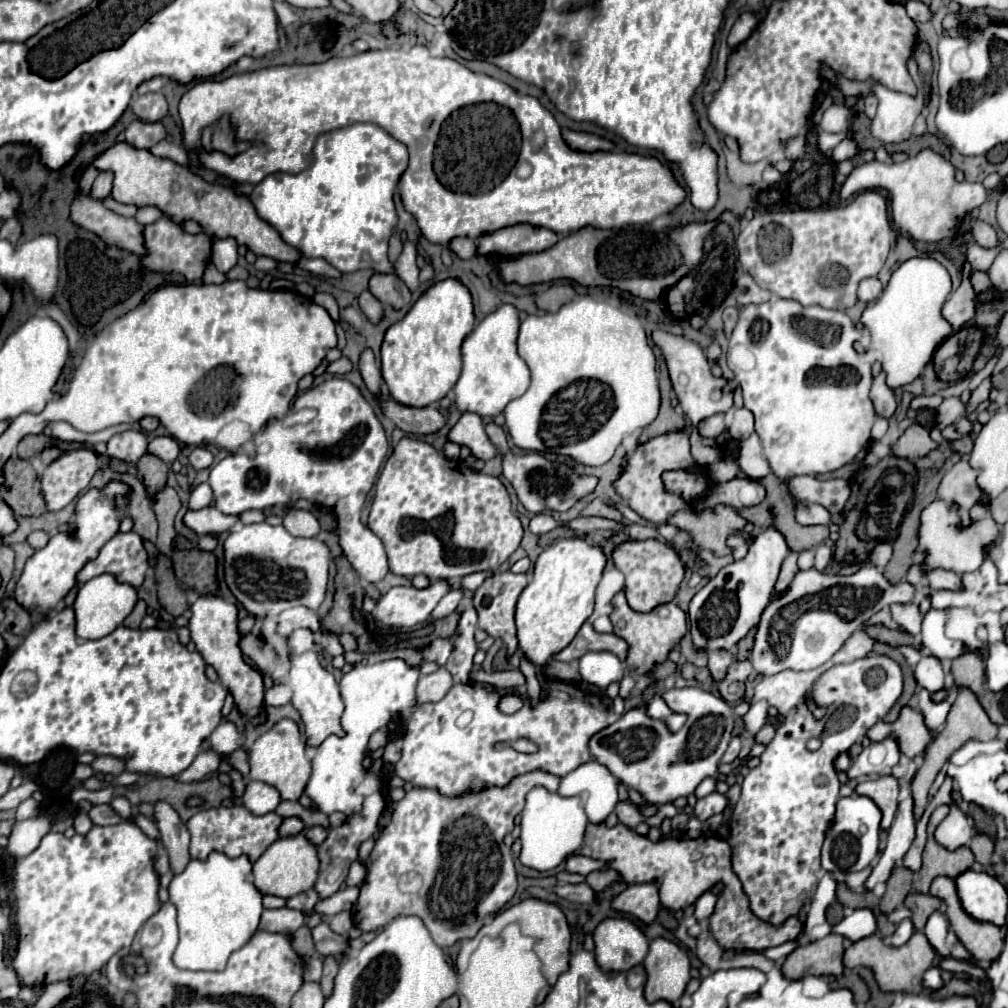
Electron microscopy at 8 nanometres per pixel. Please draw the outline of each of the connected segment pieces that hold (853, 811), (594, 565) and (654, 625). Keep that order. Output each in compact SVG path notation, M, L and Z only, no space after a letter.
M860 794L840 798L836 802L836 814L830 822L822 846L822 868L828 872L858 872L864 870L874 856L878 856L878 838L880 838L880 810L878 806Z
M566 536L554 540L534 562L532 582L524 588L516 606L518 644L536 666L544 666L546 660L560 652L594 608L594 590L602 578L606 556L602 546L594 546L584 536Z
M624 590L616 592L612 598L612 614L610 620L614 624L614 634L624 638L630 644L630 652L628 652L628 664L638 666L638 670L642 674L650 672L652 666L662 664L668 658L668 652L682 640L682 636L686 634L686 612L676 604L676 602L666 602L656 606L650 612L636 612L628 606Z

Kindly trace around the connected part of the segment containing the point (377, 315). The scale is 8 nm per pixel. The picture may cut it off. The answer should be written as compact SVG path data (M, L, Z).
M364 290L360 294L360 308L362 312L372 320L372 322L378 322L382 318L382 304L378 298L374 298L368 290Z

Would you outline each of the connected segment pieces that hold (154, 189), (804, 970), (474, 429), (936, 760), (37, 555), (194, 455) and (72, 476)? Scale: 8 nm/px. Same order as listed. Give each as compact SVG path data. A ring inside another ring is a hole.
M122 142L108 148L92 164L98 170L112 170L116 174L112 196L118 202L136 206L158 206L174 222L194 220L216 238L236 238L238 244L248 246L256 256L268 256L276 262L292 264L300 258L300 252L296 248L288 246L268 222L258 218L248 196L238 196L232 188L226 186L208 184L204 178L192 174L190 170L168 158L156 158L148 150L136 150Z
M828 934L822 940L798 946L782 964L782 974L790 980L804 976L840 976L844 972L842 954L844 938L840 934Z
M466 412L456 422L456 426L448 432L448 440L458 446L468 446L472 450L472 456L478 460L490 460L496 456L496 448L492 446L490 438L484 432L482 418L478 414Z
M958 688L958 698L956 698L956 702L952 704L952 708L948 712L946 726L928 744L928 748L924 752L924 762L922 762L922 766L918 768L918 772L916 772L914 780L912 780L912 796L916 798L916 806L920 806L920 812L924 812L924 808L928 804L928 790L930 790L936 774L948 762L948 758L952 756L952 752L958 750L966 740L990 740L990 738L996 738L996 732L998 732L998 726L988 718L988 714L980 706L978 698L968 688Z
M110 480L104 488L90 488L88 492L84 492L78 498L74 510L74 532L58 532L44 548L36 550L28 558L24 572L16 584L16 602L26 610L38 614L46 614L48 610L52 610L76 586L76 574L80 566L84 566L88 558L96 558L96 550L100 550L100 546L104 546L104 542L108 542L108 538L118 532L122 514L128 506L128 496L130 486L120 480Z
M194 448L188 456L190 464L196 468L196 470L202 470L202 468L208 468L214 460L214 454L208 450L208 448Z
M70 450L50 462L40 474L40 492L46 510L62 510L84 492L98 470L98 456L92 450Z

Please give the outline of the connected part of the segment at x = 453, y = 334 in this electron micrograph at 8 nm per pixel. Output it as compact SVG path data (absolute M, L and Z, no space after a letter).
M458 278L432 284L384 336L382 376L390 396L406 406L428 406L442 400L460 376L460 346L474 328L474 322L472 294Z

